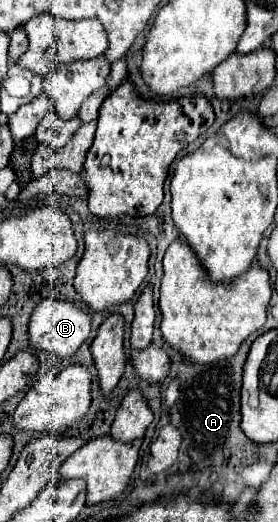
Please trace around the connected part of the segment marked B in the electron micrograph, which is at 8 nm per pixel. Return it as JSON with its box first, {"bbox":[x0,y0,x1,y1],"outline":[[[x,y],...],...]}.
{"bbox":[30,299,90,357],"outline":[[[44,299],[32,313],[30,319],[30,347],[40,351],[52,351],[56,355],[68,357],[72,353],[78,351],[78,347],[86,341],[88,333],[90,333],[90,315],[78,307],[72,299]]]}

